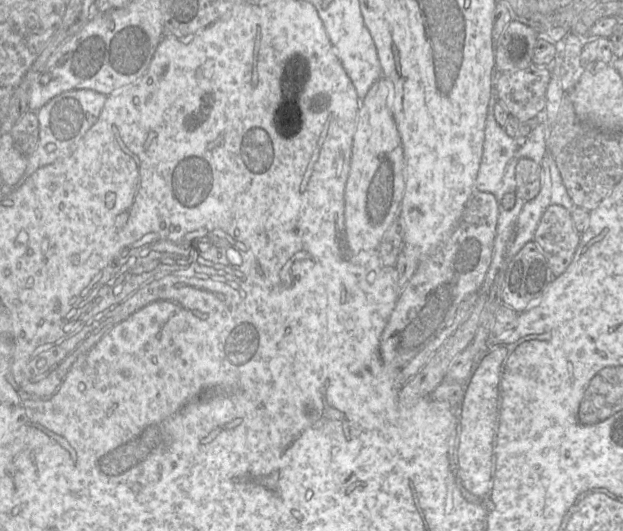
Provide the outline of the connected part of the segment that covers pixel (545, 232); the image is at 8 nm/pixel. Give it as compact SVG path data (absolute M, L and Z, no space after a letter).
M550 204L540 219L534 240L543 252L553 277L560 276L568 268L580 238L571 212L562 206Z

